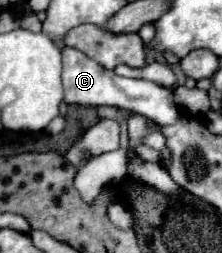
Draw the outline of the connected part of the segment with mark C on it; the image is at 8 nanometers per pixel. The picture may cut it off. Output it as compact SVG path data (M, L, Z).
M64 47L62 49L62 83L64 83L64 101L66 103L80 103L80 105L112 105L136 111L138 115L144 115L148 119L154 119L160 125L172 125L176 119L180 119L180 111L172 99L172 91L166 87L160 87L152 81L144 79L128 79L118 77L114 71L108 71L100 67L96 61L80 53L78 49Z

